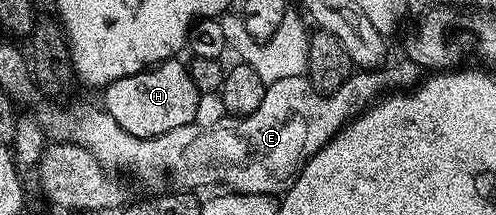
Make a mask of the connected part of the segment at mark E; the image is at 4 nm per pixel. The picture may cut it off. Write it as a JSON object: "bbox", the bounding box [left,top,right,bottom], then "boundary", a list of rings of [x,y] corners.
{"bbox":[36,58,420,197],"boundary":[[[402,58],[399,64],[391,68],[379,67],[377,70],[354,70],[350,77],[335,92],[318,92],[305,75],[292,78],[280,78],[266,85],[264,102],[252,110],[247,116],[223,115],[223,120],[214,120],[211,124],[195,122],[188,126],[176,126],[176,130],[168,130],[168,134],[154,136],[151,140],[136,138],[128,134],[120,126],[116,126],[116,118],[101,107],[89,108],[86,104],[74,104],[71,108],[57,108],[54,104],[46,104],[36,114],[36,120],[42,131],[54,142],[78,144],[95,156],[102,167],[117,170],[119,173],[130,171],[142,180],[171,180],[178,190],[199,190],[205,184],[214,184],[219,180],[231,193],[244,195],[270,195],[277,197],[285,194],[298,177],[309,160],[324,147],[342,127],[355,120],[365,112],[375,100],[391,90],[410,90],[419,83],[420,69],[416,62]]]}

